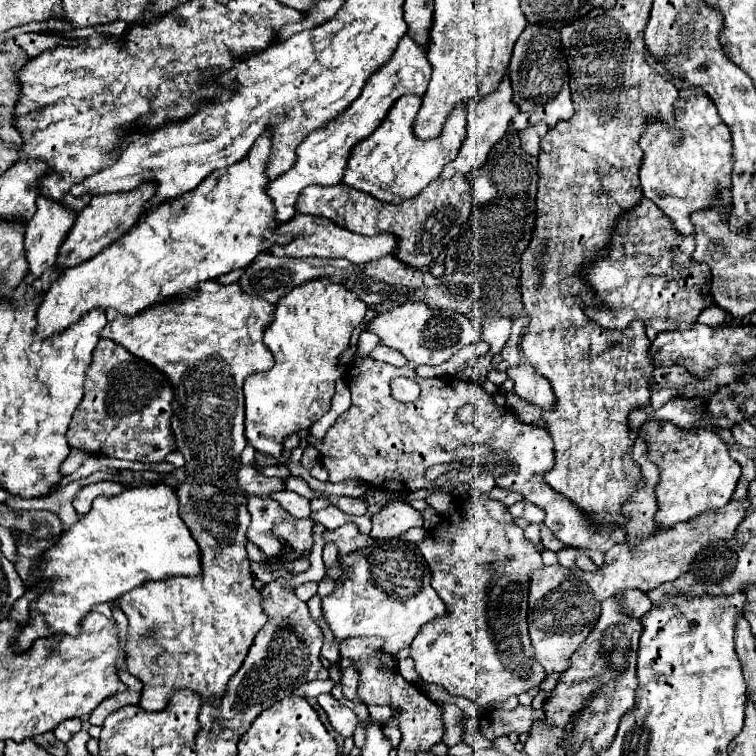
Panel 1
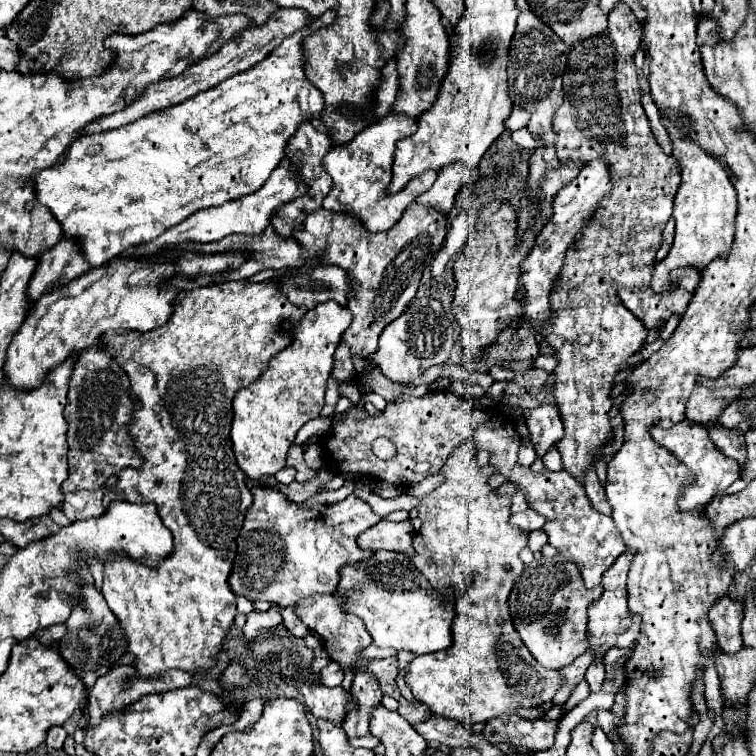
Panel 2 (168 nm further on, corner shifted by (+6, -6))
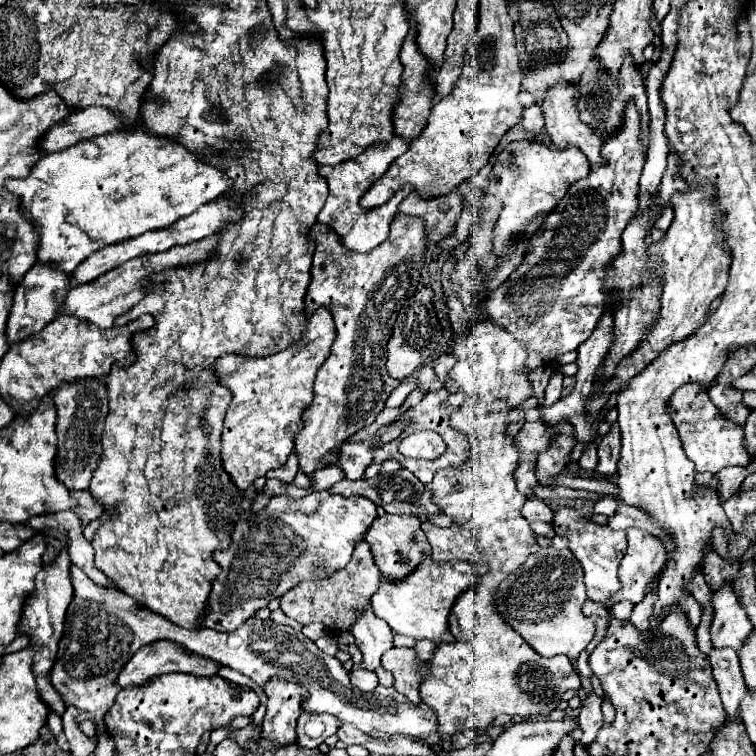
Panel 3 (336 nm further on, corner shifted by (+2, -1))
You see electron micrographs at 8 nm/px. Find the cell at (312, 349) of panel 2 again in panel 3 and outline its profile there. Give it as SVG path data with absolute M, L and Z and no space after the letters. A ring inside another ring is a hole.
M319 308L309 318L301 338L279 354L255 358L225 354L213 362L213 372L219 384L229 388L231 392L231 404L223 418L221 432L221 464L241 492L245 492L257 478L265 476L269 470L275 470L287 462L291 454L291 436L295 436L295 432L299 432L303 424L299 420L299 412L303 412L303 408L311 404L315 372L321 368L323 360L327 358L327 352L331 352L331 340L335 340L335 324L331 324L331 312L327 312L327 308Z

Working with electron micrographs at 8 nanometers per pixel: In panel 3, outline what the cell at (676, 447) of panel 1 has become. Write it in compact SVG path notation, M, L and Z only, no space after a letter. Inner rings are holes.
M701 384L681 386L669 402L669 414L675 418L683 450L695 462L697 472L719 472L725 466L737 466L737 464L747 466L751 462L751 456L743 446L743 428L721 414L721 410L709 400L705 386ZM689 402L691 402L691 420L685 420L689 418L689 414L683 408L689 406Z

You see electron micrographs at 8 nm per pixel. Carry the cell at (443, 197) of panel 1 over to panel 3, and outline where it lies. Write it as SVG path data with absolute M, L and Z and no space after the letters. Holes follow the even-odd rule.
M395 216L389 238L365 254L347 252L335 240L335 232L319 222L311 226L309 240L315 242L315 254L311 282L305 292L305 314L309 316L325 306L333 314L337 330L331 354L317 372L313 402L301 414L303 428L293 440L299 468L313 486L315 470L327 466L323 456L337 452L347 438L373 424L375 416L385 408L389 394L399 386L399 380L389 378L385 372L387 340L407 294L417 292L427 250L423 248L423 222L413 216Z

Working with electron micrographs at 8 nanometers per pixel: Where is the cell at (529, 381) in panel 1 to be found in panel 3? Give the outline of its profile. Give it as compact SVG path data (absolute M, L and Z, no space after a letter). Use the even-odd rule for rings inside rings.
M561 420L553 424L557 430L557 440L551 440L551 446L547 452L541 452L537 458L537 480L543 486L551 486L553 478L567 470L567 464L571 462L571 452L577 444L575 430L569 426L569 422Z

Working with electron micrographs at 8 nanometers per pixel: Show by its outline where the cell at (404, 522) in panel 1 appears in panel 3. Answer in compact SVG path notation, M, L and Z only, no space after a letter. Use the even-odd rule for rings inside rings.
M397 514L379 516L373 520L371 528L367 530L365 540L371 544L375 564L381 570L381 578L385 578L385 580L399 582L399 580L407 578L425 558L431 556L429 544L421 530L421 522L415 516L397 516Z

